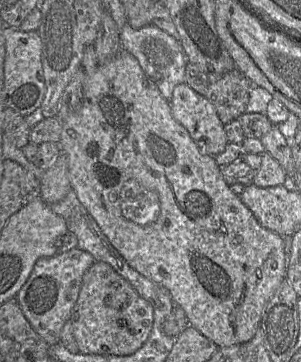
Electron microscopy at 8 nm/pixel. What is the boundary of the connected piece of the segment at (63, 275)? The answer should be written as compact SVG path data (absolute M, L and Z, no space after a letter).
M73 248L52 257L39 258L33 270L16 294L16 300L32 329L50 346L59 343L64 324L69 320L77 301L82 278L94 263L92 255Z

